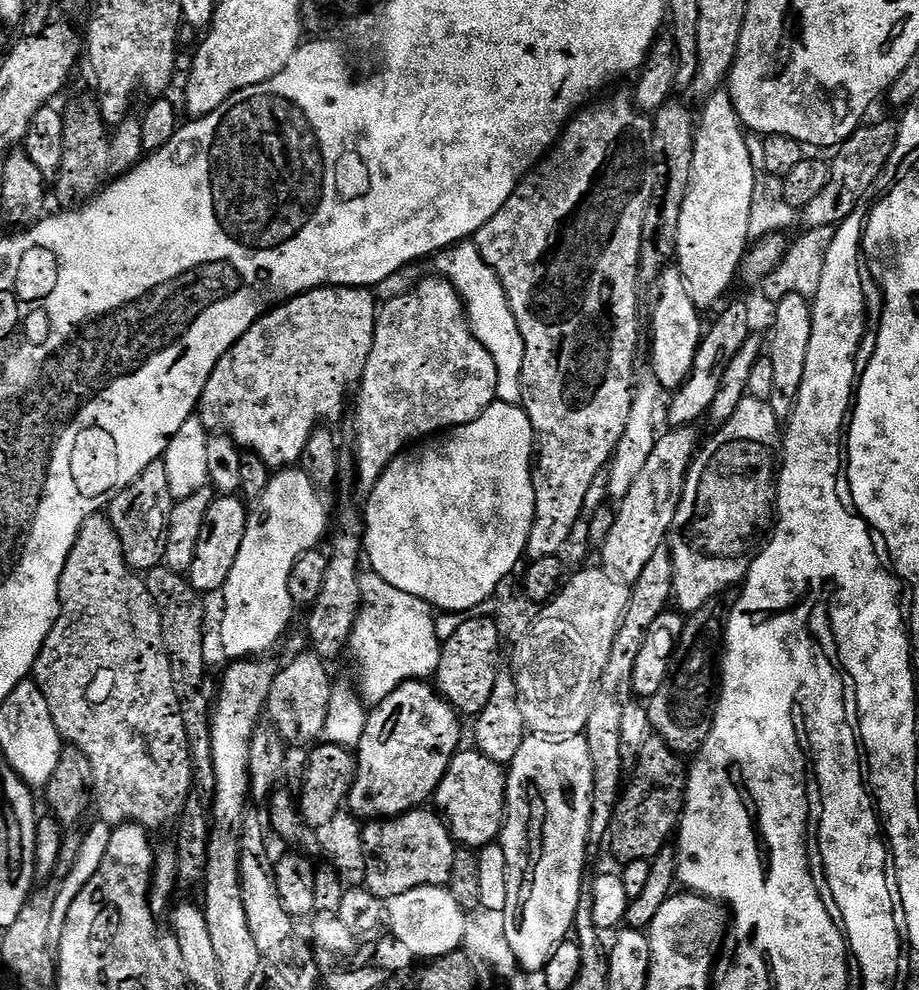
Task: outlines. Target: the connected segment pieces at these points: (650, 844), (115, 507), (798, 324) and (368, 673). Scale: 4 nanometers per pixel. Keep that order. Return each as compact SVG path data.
M653 738L642 746L634 771L625 783L616 812L612 816L610 845L612 852L627 865L635 860L651 861L673 839L680 817L684 814L684 798L688 790L686 764L664 740Z
M163 459L150 462L150 466L146 466L146 470L142 470L142 474L138 474L138 478L134 478L134 482L126 486L126 490L112 499L106 515L118 534L118 542L122 542L126 562L135 571L146 574L150 569L164 564L173 503Z
M788 294L776 301L777 317L770 321L772 328L772 349L774 362L774 390L767 400L774 414L782 422L792 419L792 412L802 390L802 374L806 374L806 353L810 350L812 337L812 306L809 297Z
M371 570L363 571L360 574L359 592L360 612L355 620L355 628L352 631L352 638L349 640L349 647L351 652L354 652L359 664L360 676L358 682L356 681L356 686L361 699L367 705L375 706L383 702L399 685L406 681L426 680L433 677L440 661L442 643L436 636L434 610L426 601L398 590L396 586L392 586L378 573Z

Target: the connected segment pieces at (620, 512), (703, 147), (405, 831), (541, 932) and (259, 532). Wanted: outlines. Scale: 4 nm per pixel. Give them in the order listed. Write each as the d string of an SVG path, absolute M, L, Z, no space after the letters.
M695 427L672 428L657 439L642 474L634 478L634 486L619 501L615 509L613 529L602 545L604 551L603 567L625 582L634 582L646 562L654 558L654 550L665 547L669 539L672 523L684 493L684 483L688 477L688 468L698 451Z
M721 90L707 97L703 104L704 117L699 117L696 129L692 185L688 188L686 202L682 202L682 218L678 218L678 242L674 260L685 278L690 297L699 309L707 310L727 294L732 283L737 283L740 264L750 247L750 206L758 195L758 185L757 172L750 162L750 150L746 150L746 129L736 117L731 96L727 91Z
M424 806L414 808L401 816L369 823L372 825L363 829L366 887L385 902L398 894L406 894L406 890L444 886L450 881L458 845L443 819L428 810Z
M535 734L525 735L522 747L518 749L518 754L514 754L512 763L507 765L506 775L508 777L508 798L506 801L506 815L504 826L498 837L498 842L504 847L506 854L506 866L508 867L508 881L510 882L510 898L504 907L506 937L510 942L510 950L514 952L519 967L525 973L543 973L544 967L550 962L556 947L563 940L569 939L576 923L576 911L580 901L580 891L586 883L584 876L584 863L588 860L590 849L588 847L588 831L590 830L590 818L592 817L592 791L594 790L594 762L590 760L590 746L586 746L584 735L565 736L563 738L549 738Z
M293 466L273 475L270 486L262 498L251 505L246 526L246 538L242 538L242 550L234 558L234 570L223 588L226 598L226 612L221 624L221 636L229 658L256 658L268 654L272 647L284 636L284 631L292 624L294 605L290 598L290 572L302 554L313 551L320 539L330 532L330 512L324 505L316 483L304 473L303 467Z

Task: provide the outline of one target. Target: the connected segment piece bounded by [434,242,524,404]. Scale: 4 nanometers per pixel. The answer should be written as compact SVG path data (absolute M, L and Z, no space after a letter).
M461 242L445 248L435 257L434 263L440 271L437 273L456 287L456 293L463 300L464 311L468 314L469 328L478 342L482 342L482 346L490 352L490 358L494 358L494 366L498 366L497 401L502 404L520 404L524 343L498 274L484 261L472 242Z

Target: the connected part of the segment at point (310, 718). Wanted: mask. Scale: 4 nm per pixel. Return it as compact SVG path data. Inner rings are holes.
M305 650L277 671L268 695L266 716L282 734L285 744L312 746L323 737L334 687L334 680L328 677L328 668L319 654Z

